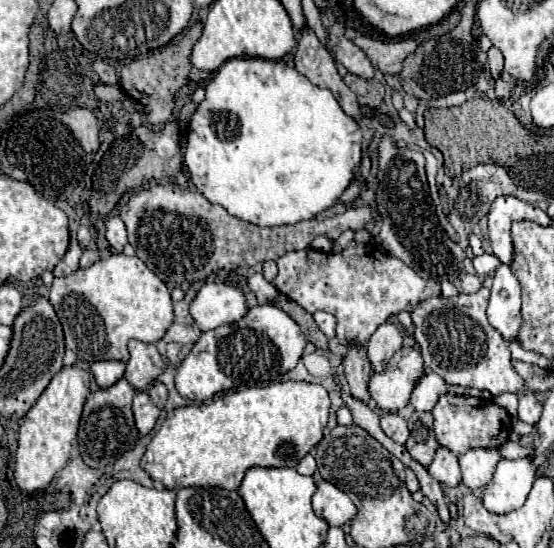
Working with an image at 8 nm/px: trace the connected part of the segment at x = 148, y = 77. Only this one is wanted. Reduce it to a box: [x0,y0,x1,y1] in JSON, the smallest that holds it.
[120,24,202,124]

